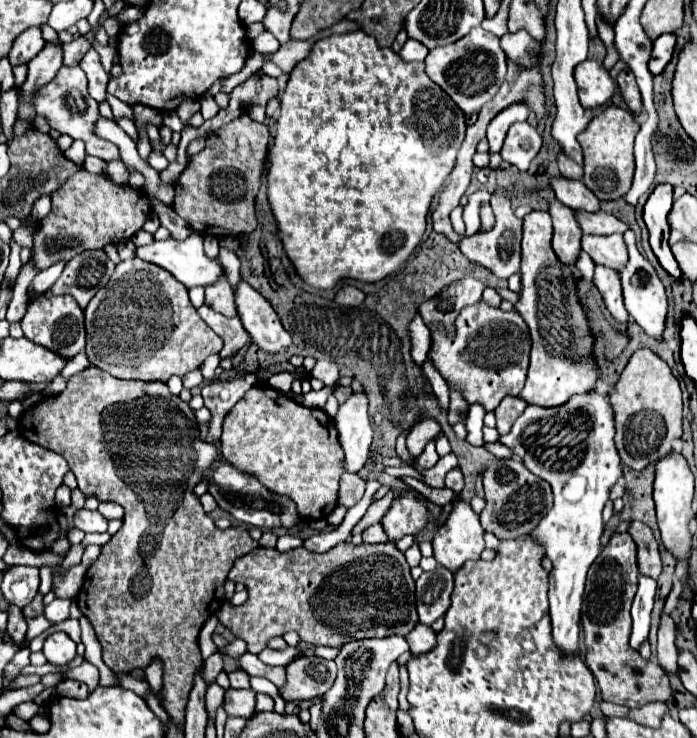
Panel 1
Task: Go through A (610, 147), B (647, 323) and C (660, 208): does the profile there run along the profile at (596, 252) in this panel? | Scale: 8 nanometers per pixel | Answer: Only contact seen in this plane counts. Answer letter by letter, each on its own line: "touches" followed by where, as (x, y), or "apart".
A: apart
B: touches (627, 252)
C: apart

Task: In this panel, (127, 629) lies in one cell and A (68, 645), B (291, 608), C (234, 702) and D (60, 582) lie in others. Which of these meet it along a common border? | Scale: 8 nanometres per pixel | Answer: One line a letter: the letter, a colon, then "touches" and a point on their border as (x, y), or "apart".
A: apart
B: touches (238, 558)
C: apart
D: touches (83, 583)

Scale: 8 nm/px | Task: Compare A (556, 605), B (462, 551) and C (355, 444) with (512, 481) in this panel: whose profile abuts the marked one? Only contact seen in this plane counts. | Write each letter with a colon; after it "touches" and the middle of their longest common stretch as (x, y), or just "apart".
A: touches (543, 480)
B: touches (481, 523)
C: apart

